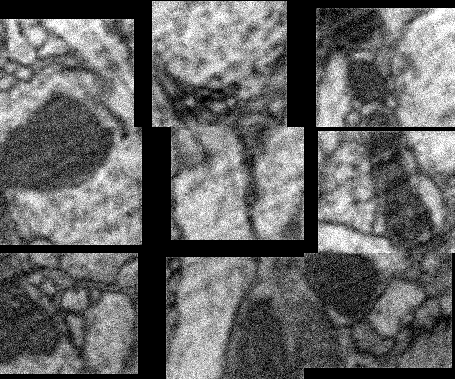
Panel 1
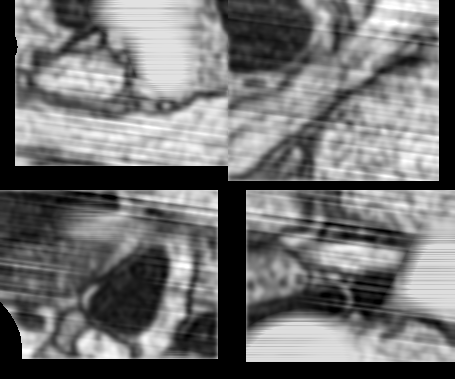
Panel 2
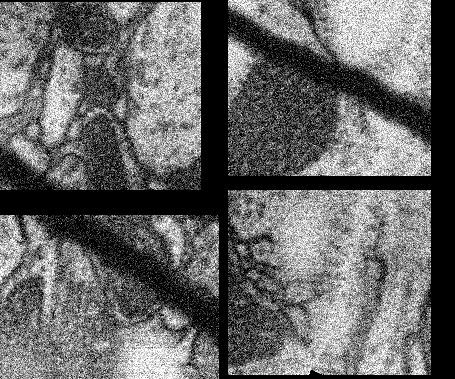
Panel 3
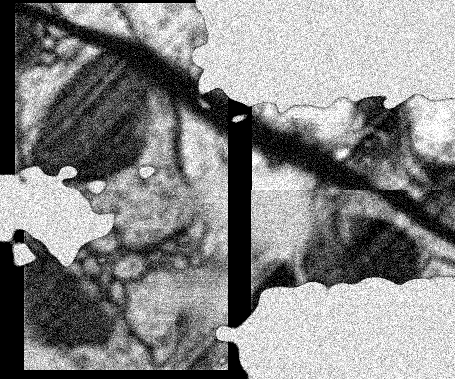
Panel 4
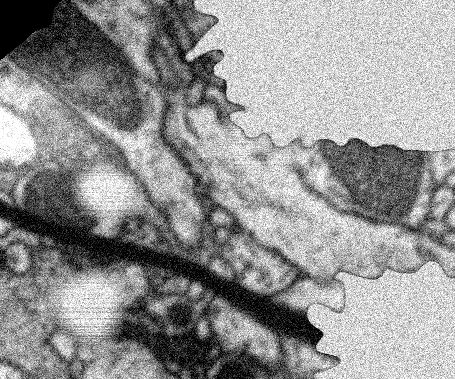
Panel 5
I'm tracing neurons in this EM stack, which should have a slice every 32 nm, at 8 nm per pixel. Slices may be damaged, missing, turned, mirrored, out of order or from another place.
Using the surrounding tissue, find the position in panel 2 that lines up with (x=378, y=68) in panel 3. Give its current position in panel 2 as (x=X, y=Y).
(x=361, y=133)

